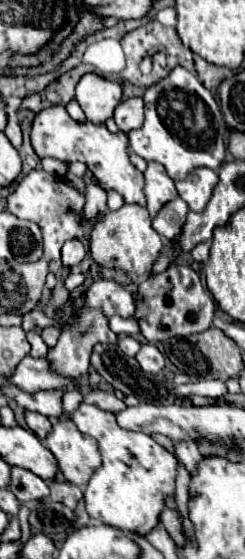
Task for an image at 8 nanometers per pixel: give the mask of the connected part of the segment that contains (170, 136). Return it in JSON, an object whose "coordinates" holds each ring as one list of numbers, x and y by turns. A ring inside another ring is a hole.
{"coordinates":[[176,66,162,82,150,86,144,94,146,120,142,128,128,132,130,150,146,162,160,162,172,180,184,180,194,168,206,166,218,170,226,158,226,124,218,102,196,76]]}

